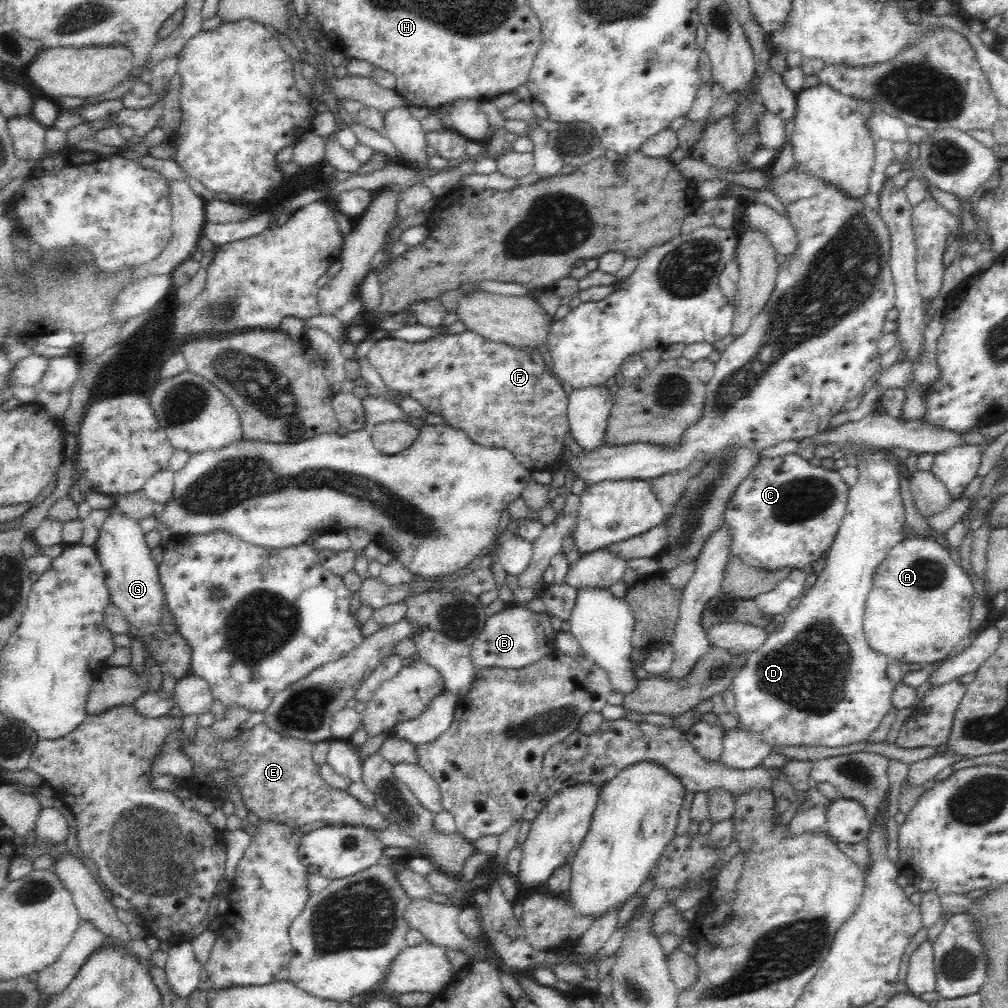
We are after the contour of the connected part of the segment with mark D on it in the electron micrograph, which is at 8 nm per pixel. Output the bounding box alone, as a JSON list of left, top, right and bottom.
[721,449,906,767]

